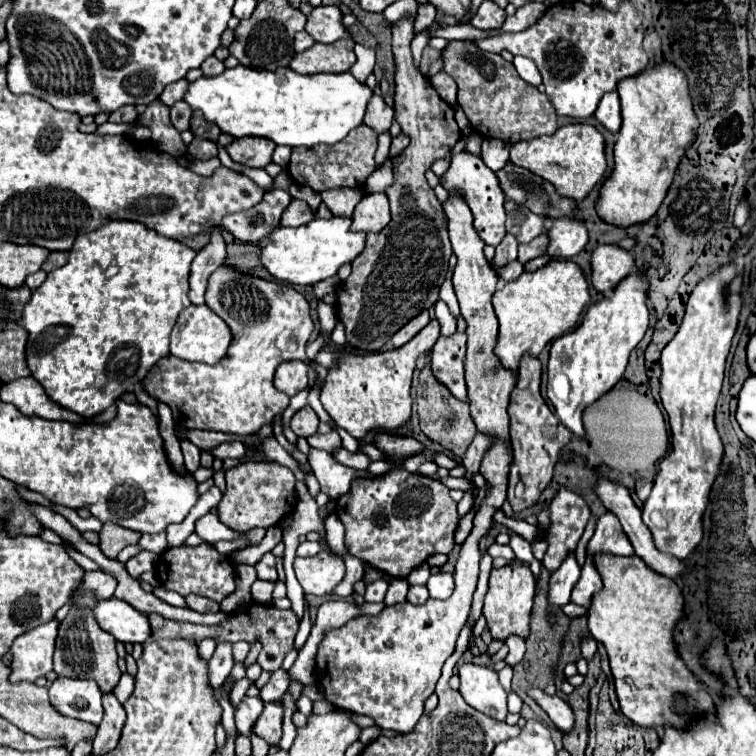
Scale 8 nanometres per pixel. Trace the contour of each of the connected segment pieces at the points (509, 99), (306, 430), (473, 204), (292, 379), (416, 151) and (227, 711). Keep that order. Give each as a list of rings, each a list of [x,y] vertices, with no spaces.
[[[450,40],[442,50],[442,62],[444,72],[458,84],[458,104],[480,136],[498,138],[510,146],[520,140],[556,132],[556,110],[552,110],[550,98],[536,86],[526,84],[514,64],[506,62],[500,54],[484,52],[472,40]]]
[[[304,406],[304,408],[300,408],[290,421],[290,428],[296,436],[310,436],[310,434],[314,434],[316,430],[318,430],[318,416],[316,416],[316,412],[310,408],[310,406]]]
[[[466,150],[452,154],[450,158],[450,168],[446,170],[446,174],[442,174],[440,178],[442,186],[452,192],[452,194],[460,194],[464,198],[464,202],[468,204],[468,208],[472,210],[474,216],[474,228],[478,232],[478,236],[492,246],[498,246],[502,242],[502,238],[506,236],[506,210],[504,210],[504,202],[506,196],[500,190],[500,182],[496,178],[496,174],[484,164],[484,160],[476,154],[470,154]]]
[[[290,360],[280,364],[274,374],[274,386],[276,390],[288,396],[298,394],[302,388],[308,386],[308,366],[300,360]]]
[[[406,16],[394,22],[392,26],[392,52],[396,60],[396,94],[394,94],[394,110],[396,110],[396,122],[400,124],[402,132],[410,138],[410,146],[392,158],[394,166],[394,184],[386,188],[386,194],[390,198],[390,210],[392,220],[390,224],[376,234],[366,234],[366,248],[364,252],[352,262],[352,274],[348,276],[348,288],[346,280],[336,288],[336,312],[338,318],[346,326],[348,344],[366,350],[376,352],[382,350],[382,346],[396,334],[410,318],[414,318],[418,312],[428,310],[438,302],[438,290],[442,282],[446,280],[448,272],[448,260],[452,256],[452,246],[448,240],[448,218],[444,218],[444,208],[438,202],[434,190],[428,186],[424,172],[432,166],[434,160],[446,158],[456,142],[460,140],[460,128],[454,120],[454,108],[444,102],[436,90],[432,88],[430,80],[416,68],[410,44],[414,40],[414,18]]]
[[[220,698],[222,702],[222,726],[224,726],[224,730],[226,730],[226,734],[228,736],[234,736],[238,730],[236,730],[236,726],[234,726],[234,706],[230,704],[230,702],[224,702],[224,698]]]

